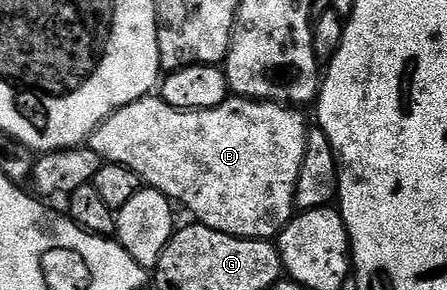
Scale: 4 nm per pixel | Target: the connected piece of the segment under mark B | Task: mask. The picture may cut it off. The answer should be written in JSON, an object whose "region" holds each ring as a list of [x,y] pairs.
{"region":[[[146,96],[129,106],[119,108],[107,120],[103,120],[95,128],[95,132],[89,137],[87,143],[89,149],[100,154],[105,162],[114,162],[123,168],[131,168],[141,177],[146,187],[152,188],[164,194],[174,203],[186,206],[194,214],[196,221],[202,226],[210,226],[212,230],[218,230],[224,234],[230,234],[236,238],[263,238],[266,240],[276,239],[277,235],[284,230],[285,225],[295,217],[295,203],[297,201],[297,181],[299,172],[303,168],[303,156],[309,139],[310,123],[305,123],[300,109],[280,102],[259,102],[252,98],[239,98],[230,96],[223,104],[219,104],[214,110],[176,110],[171,108],[160,96]]]}

